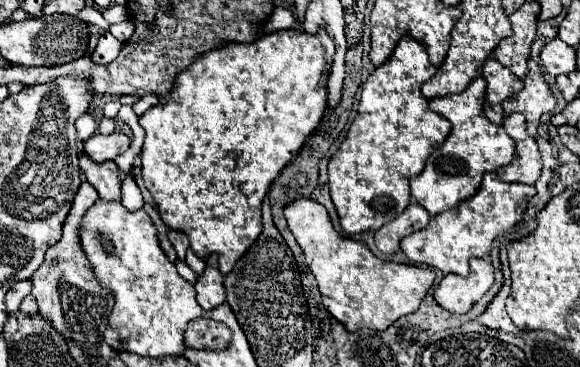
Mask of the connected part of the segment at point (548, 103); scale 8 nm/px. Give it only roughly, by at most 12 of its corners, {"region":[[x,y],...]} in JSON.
{"region":[[540,66],[530,72],[522,92],[508,98],[510,112],[524,114],[528,134],[536,136],[540,116],[556,108],[556,98]]}

